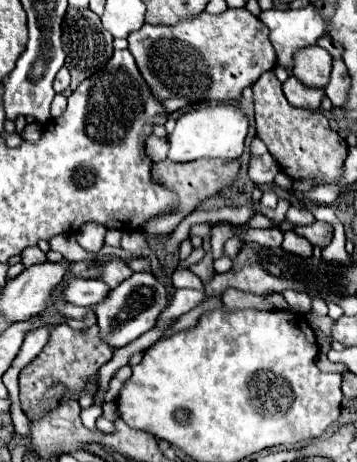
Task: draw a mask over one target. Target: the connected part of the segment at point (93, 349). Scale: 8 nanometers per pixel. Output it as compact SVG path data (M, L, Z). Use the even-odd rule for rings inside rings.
M59 324L53 332L49 342L45 344L45 348L41 350L41 354L37 358L33 358L19 374L19 388L21 388L21 408L27 414L29 420L37 420L41 418L45 412L53 410L57 406L57 400L49 402L47 406L41 406L41 398L45 394L47 388L63 382L67 386L67 394L63 396L63 400L67 398L77 398L75 394L79 394L85 388L85 382L89 376L97 374L97 370L111 360L113 356L113 348L107 346L105 342L101 344L99 340L99 326L89 328L87 332L83 330L73 330L67 324Z

